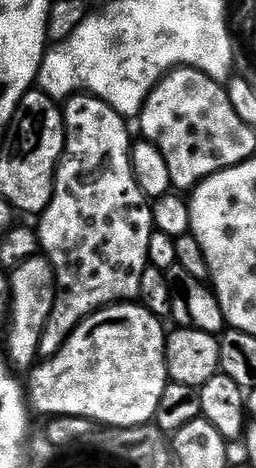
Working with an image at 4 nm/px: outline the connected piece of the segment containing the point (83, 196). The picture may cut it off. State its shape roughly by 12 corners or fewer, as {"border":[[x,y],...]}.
{"border":[[64,100],[65,148],[36,224],[57,282],[55,354],[140,300],[155,230],[130,124]]}

